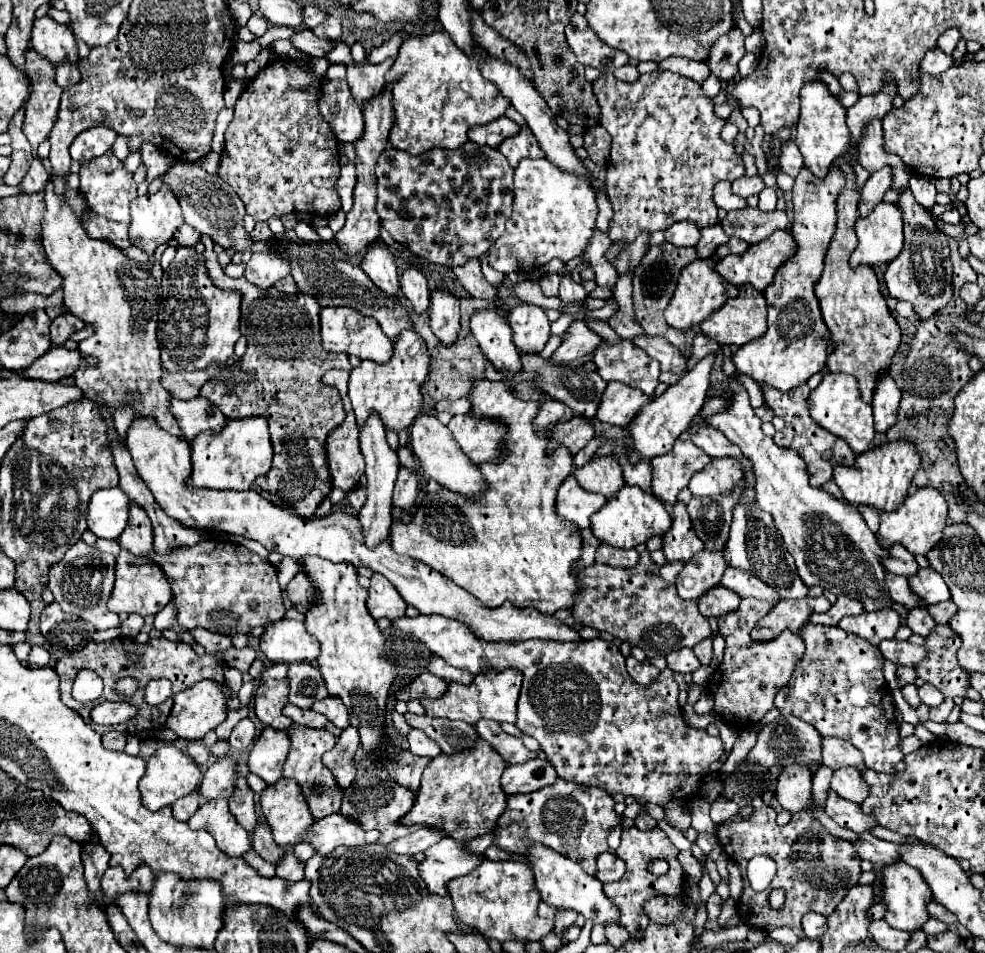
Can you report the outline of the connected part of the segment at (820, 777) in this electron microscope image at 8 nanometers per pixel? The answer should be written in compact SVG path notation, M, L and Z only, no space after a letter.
M821 766L817 770L817 774L813 776L813 796L815 796L817 804L821 804L821 806L823 806L823 800L827 798L831 776L833 776L833 770L827 768L827 766Z

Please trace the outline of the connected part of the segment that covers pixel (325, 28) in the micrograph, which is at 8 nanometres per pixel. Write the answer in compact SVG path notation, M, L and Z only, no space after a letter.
M329 16L327 24L319 24L319 28L313 30L317 36L325 36L331 42L339 42L341 40L341 20L337 16Z

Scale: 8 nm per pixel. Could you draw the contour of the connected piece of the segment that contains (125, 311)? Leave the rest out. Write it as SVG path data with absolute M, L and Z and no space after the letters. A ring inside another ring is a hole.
M51 184L45 186L45 204L43 244L51 266L63 276L65 306L93 328L93 336L81 340L77 346L85 356L75 372L75 386L79 386L91 400L105 402L111 410L129 402L137 410L137 416L155 416L161 428L179 436L179 426L169 412L171 396L159 384L163 370L155 328L157 310L161 306L161 264L129 260L121 250L107 242L91 240L79 218L67 206L65 196L55 196ZM87 356L97 360L95 368Z

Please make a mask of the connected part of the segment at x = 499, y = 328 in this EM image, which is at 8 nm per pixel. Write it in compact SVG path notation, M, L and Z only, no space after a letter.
M495 308L477 310L471 316L469 326L481 346L481 352L489 362L493 362L495 368L505 374L519 372L519 350L511 340L511 326Z

